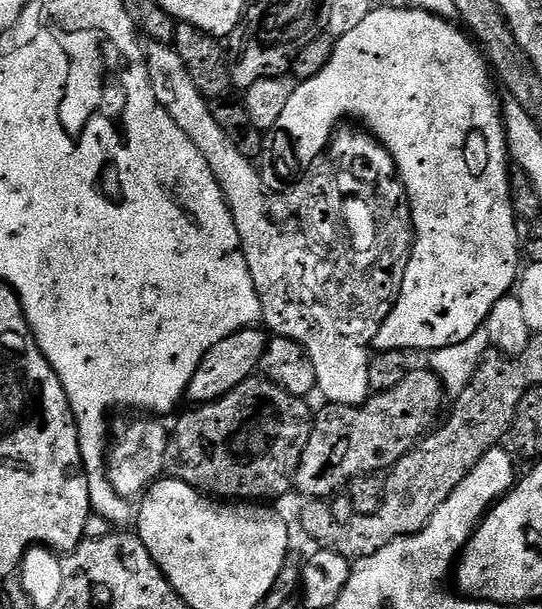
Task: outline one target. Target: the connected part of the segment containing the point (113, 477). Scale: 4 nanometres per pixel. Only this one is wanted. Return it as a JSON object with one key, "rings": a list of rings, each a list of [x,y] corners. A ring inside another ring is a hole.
{"rings":[[[131,416],[113,426],[113,441],[107,451],[107,475],[121,498],[135,500],[150,487],[151,483],[164,477],[167,461],[168,427],[163,427],[158,417]]]}

